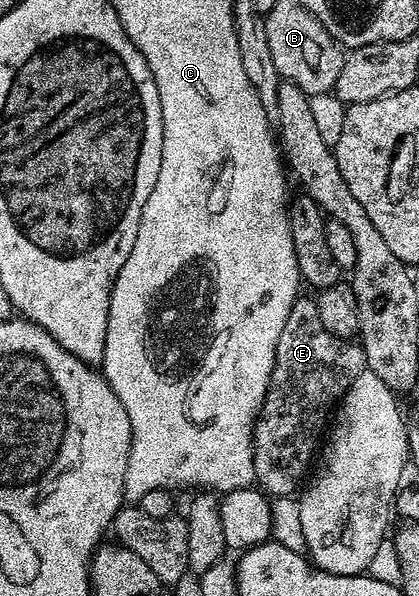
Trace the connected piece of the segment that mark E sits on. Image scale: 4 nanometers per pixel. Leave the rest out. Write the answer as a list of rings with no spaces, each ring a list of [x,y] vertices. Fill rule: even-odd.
[[[298,297],[290,309],[290,317],[286,317],[286,325],[282,325],[282,334],[278,336],[278,349],[274,353],[274,369],[270,385],[266,389],[266,397],[262,401],[260,412],[256,414],[256,424],[252,427],[254,473],[260,491],[272,497],[292,497],[301,490],[305,482],[304,474],[307,473],[312,458],[315,455],[317,458],[326,424],[334,408],[343,400],[354,377],[358,377],[358,373],[365,370],[364,349],[359,342],[327,332],[322,326],[322,317],[318,317],[315,298]]]

